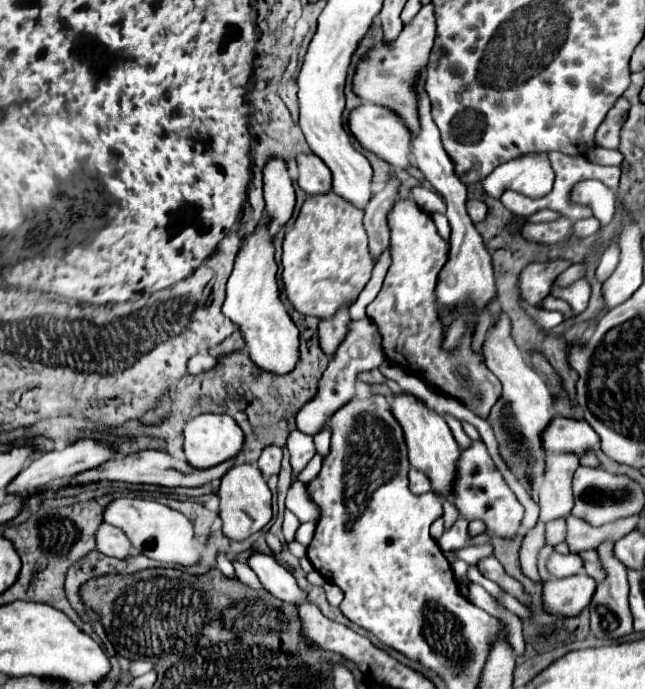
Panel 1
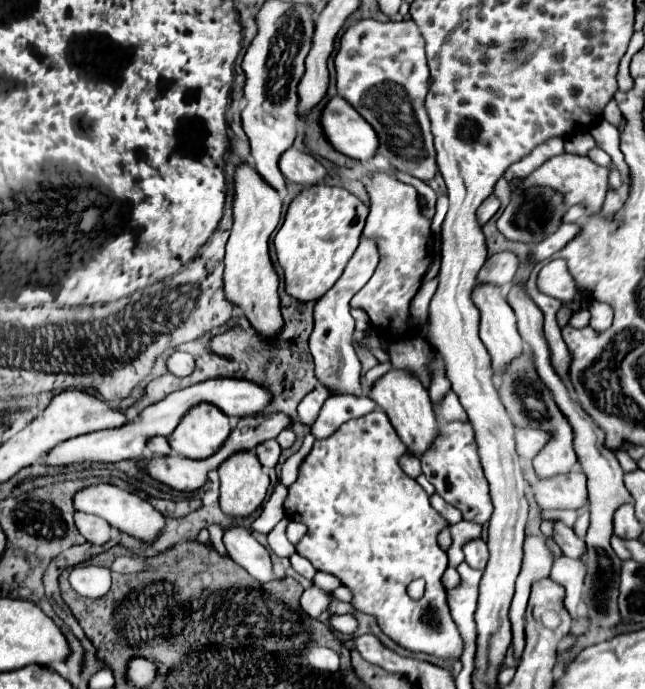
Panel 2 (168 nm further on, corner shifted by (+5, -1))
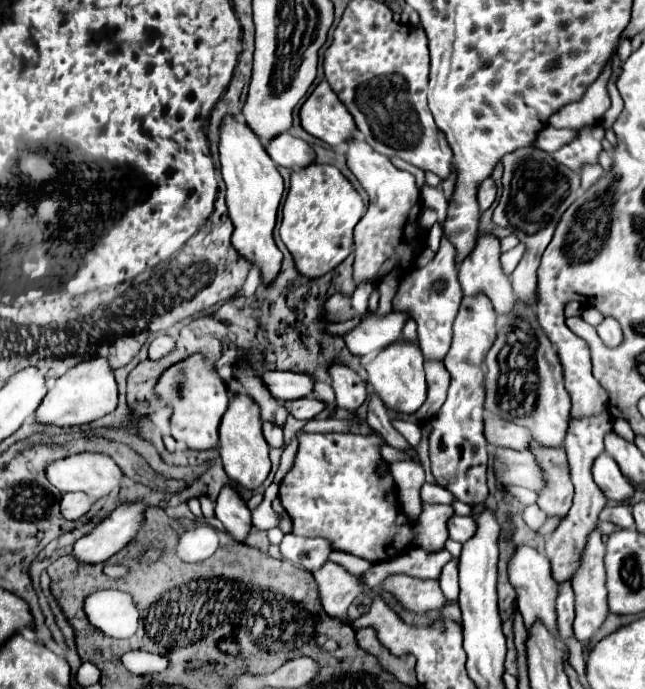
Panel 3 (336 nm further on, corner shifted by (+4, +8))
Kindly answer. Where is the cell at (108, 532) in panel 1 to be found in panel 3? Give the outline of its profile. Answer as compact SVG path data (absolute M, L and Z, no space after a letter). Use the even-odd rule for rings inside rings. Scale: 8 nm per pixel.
M65 493L61 499L61 513L69 521L81 519L89 509L93 507L93 501L85 493Z

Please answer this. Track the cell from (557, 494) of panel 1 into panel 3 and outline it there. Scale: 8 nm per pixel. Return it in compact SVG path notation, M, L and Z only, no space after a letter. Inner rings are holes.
M517 301L515 309L513 309L509 315L505 315L505 317L501 319L501 329L497 331L497 339L495 339L493 347L489 349L489 353L487 353L487 357L485 357L485 365L487 365L487 375L485 375L485 389L487 389L485 411L493 413L493 415L499 415L499 417L503 417L503 419L511 419L511 421L515 421L517 425L523 425L523 427L531 429L531 433L533 433L535 441L537 441L539 445L547 447L547 449L559 449L559 447L563 447L563 437L565 437L565 433L567 433L567 421L571 419L571 413L569 413L569 411L571 411L571 401L569 401L569 393L567 393L567 391L565 391L565 387L563 387L563 369L561 369L559 359L557 359L557 353L555 353L555 349L553 349L551 341L547 339L547 335L543 333L543 329L539 327L539 323L537 323L537 315L535 315L535 309L533 309L533 307L523 305L523 303L519 303L519 301ZM527 399L533 399L533 405L531 405L531 409L529 409L529 411L525 411L525 413L523 413L523 405L521 405L521 401L527 401Z

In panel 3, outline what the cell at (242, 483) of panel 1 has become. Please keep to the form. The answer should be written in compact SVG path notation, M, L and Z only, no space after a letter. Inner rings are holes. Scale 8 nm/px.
M237 395L231 399L227 413L221 419L219 427L219 453L225 467L225 473L231 481L235 481L243 489L257 489L271 471L269 461L269 445L263 439L261 433L261 419L259 419L259 407L253 403L249 395Z

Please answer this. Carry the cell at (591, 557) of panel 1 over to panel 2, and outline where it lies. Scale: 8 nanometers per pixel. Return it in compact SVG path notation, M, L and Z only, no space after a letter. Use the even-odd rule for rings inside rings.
M560 520L554 522L552 540L562 548L562 552L564 552L566 556L576 558L576 560L578 560L578 558L584 554L584 550L586 550L584 540L578 538L578 536L574 534L574 530L570 530L570 528L568 528L564 522L560 522Z

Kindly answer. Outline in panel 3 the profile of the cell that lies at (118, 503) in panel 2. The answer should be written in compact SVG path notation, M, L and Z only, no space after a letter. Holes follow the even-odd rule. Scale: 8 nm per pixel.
M79 453L47 467L47 479L61 491L81 491L93 501L107 497L113 489L123 487L123 471L107 455Z

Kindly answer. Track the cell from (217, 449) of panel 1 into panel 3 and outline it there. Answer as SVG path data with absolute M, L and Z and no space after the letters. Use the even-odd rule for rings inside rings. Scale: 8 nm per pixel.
M193 355L179 365L169 367L155 387L157 395L163 395L171 409L171 435L175 441L183 441L189 449L213 449L219 443L219 423L229 407L229 393L223 379L213 365L201 355Z

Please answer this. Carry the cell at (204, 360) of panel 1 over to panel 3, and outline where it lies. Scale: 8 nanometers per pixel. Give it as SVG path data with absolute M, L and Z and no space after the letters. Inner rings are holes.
M159 335L153 343L151 343L151 347L149 347L149 357L153 359L153 361L157 361L157 359L163 359L167 353L171 353L175 349L175 339L173 337L167 337L167 335Z

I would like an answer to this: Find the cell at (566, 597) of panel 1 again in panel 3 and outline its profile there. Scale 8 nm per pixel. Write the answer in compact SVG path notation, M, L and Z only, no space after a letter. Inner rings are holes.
M517 547L515 557L509 561L509 579L517 591L517 603L519 603L519 611L523 615L525 627L531 629L531 625L535 625L535 621L541 621L551 631L551 635L559 637L557 611L555 611L559 583L551 577L551 563L547 561L547 557L537 553L531 547Z

